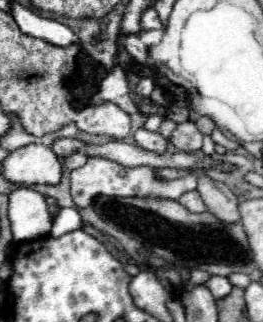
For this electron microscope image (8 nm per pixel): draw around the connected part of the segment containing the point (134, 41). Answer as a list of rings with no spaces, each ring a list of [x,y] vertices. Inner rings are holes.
[[[119,35],[119,41],[123,47],[127,47],[127,53],[139,61],[139,63],[149,63],[147,59],[147,47],[141,43],[139,35]]]

